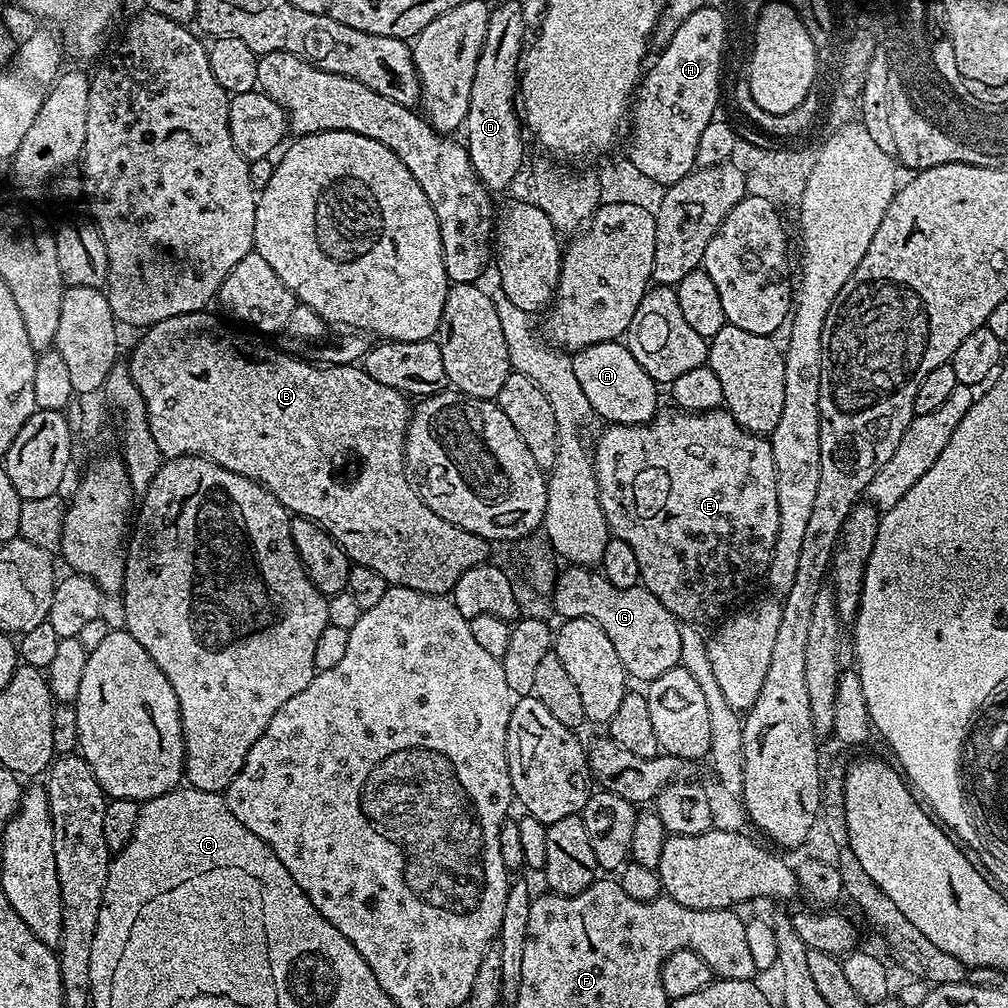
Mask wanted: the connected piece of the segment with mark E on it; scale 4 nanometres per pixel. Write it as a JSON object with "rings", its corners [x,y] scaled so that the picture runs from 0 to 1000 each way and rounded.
{"rings":[[[678,407],[666,408],[652,408],[646,420],[608,421],[600,424],[600,429],[595,434],[590,434],[587,461],[591,467],[595,501],[597,510],[601,510],[603,527],[608,533],[617,535],[629,546],[635,566],[634,578],[643,583],[645,589],[649,589],[649,593],[653,593],[653,597],[657,597],[657,601],[661,601],[661,605],[665,605],[665,609],[672,615],[699,621],[698,619],[704,618],[705,615],[713,616],[727,602],[725,599],[729,597],[730,590],[740,586],[745,581],[746,575],[752,574],[753,571],[755,574],[761,568],[762,559],[765,558],[765,551],[768,550],[773,522],[768,450],[763,438],[757,432],[740,428],[720,407],[688,410]]]}

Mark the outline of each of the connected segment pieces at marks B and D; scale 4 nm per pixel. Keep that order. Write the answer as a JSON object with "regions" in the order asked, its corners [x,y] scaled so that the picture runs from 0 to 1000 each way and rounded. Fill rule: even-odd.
{"regions":[[[[203,308],[200,310],[189,310],[188,312],[177,312],[173,315],[165,315],[165,319],[157,319],[151,322],[142,330],[143,333],[139,337],[139,342],[131,349],[131,358],[126,358],[126,365],[131,377],[136,381],[137,387],[140,388],[141,395],[145,399],[145,411],[147,412],[149,431],[152,432],[153,438],[157,440],[157,446],[163,454],[173,452],[203,452],[205,456],[211,456],[216,462],[220,462],[224,466],[232,466],[232,470],[240,470],[244,474],[248,474],[252,478],[256,478],[261,484],[266,484],[272,490],[272,494],[276,494],[276,498],[280,498],[280,502],[285,504],[291,513],[299,512],[305,516],[312,517],[315,522],[319,522],[328,532],[335,538],[335,542],[339,542],[339,546],[344,550],[346,556],[350,560],[358,560],[359,562],[367,562],[367,565],[375,565],[375,569],[379,569],[379,573],[385,575],[386,580],[394,583],[410,583],[416,587],[423,589],[431,589],[432,591],[439,591],[447,588],[449,581],[454,577],[454,573],[458,573],[458,569],[462,569],[462,565],[466,565],[470,562],[481,559],[485,555],[484,544],[485,537],[479,536],[474,530],[466,530],[462,526],[458,526],[454,522],[450,522],[446,518],[442,518],[438,514],[435,514],[435,510],[431,510],[431,506],[427,506],[427,502],[423,502],[423,498],[419,495],[416,488],[413,487],[413,481],[407,475],[407,469],[401,459],[401,438],[405,436],[405,416],[409,414],[409,405],[407,404],[406,394],[400,389],[391,387],[387,383],[379,383],[379,379],[371,379],[371,375],[367,375],[367,371],[363,371],[360,364],[351,361],[322,361],[314,359],[309,361],[306,357],[297,357],[294,353],[285,353],[282,349],[277,349],[274,345],[269,345],[266,341],[257,341],[254,337],[249,337],[246,333],[241,333],[238,329],[233,329],[230,325],[225,325],[220,318],[214,313],[209,313],[209,309]]],[[[515,3],[496,4],[487,9],[488,17],[482,30],[478,50],[474,54],[474,65],[470,65],[470,85],[466,85],[466,105],[458,124],[459,142],[464,148],[464,156],[474,177],[485,190],[495,192],[499,187],[508,183],[508,178],[516,171],[520,163],[520,135],[518,115],[514,110],[514,80],[516,78],[516,57],[520,55],[522,25],[516,13]]]]}

